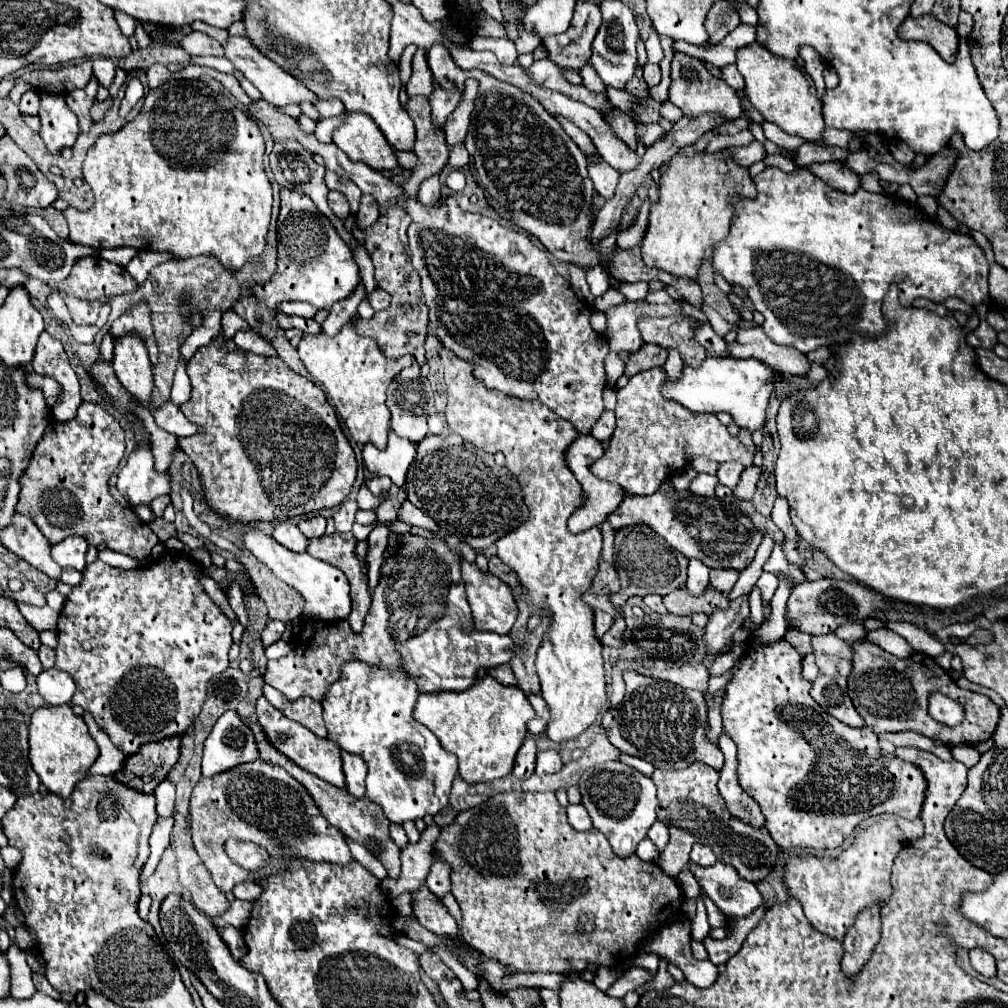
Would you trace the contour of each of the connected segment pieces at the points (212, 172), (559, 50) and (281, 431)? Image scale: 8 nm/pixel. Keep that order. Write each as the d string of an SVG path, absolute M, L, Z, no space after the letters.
M199 79L167 81L161 87L151 89L147 93L147 97L143 101L143 109L133 121L125 123L115 133L99 135L95 145L87 151L87 157L85 157L81 169L83 169L83 179L89 183L89 187L95 195L95 203L87 211L79 211L73 207L67 207L63 211L67 225L69 225L69 231L71 231L69 241L79 243L79 245L89 245L93 249L133 247L137 251L165 251L165 253L171 253L175 259L191 259L191 257L207 255L207 257L215 257L229 271L237 271L247 263L255 265L255 263L259 263L261 253L265 249L265 235L267 235L267 227L269 227L269 219L271 219L271 203L273 203L271 183L269 183L265 169L263 169L263 151L265 151L265 143L263 143L263 135L261 135L257 123L247 113L237 109L225 95L211 91Z
M577 1L571 25L565 33L543 39L543 47L549 51L549 59L567 69L581 69L591 55L591 41L601 25L599 7L593 3Z
M219 335L217 339L213 339L209 345L199 347L195 351L195 355L189 359L187 363L187 375L191 379L191 399L187 403L181 405L183 415L191 421L197 423L201 427L205 427L205 433L201 435L191 435L191 437L179 437L179 447L183 453L187 453L191 457L191 461L195 463L199 477L201 477L201 487L203 487L203 495L207 505L211 507L213 513L239 523L239 525L247 525L253 521L287 521L293 517L303 517L303 515L311 515L317 513L319 509L327 509L327 507L335 507L341 501L347 499L347 495L351 493L351 487L355 483L355 471L357 471L357 461L355 461L355 453L347 441L347 437L343 435L339 421L335 417L333 407L327 403L325 393L311 383L309 379L297 375L295 371L291 371L279 357L261 357L255 353L247 353L241 351L233 341L225 341L223 335Z

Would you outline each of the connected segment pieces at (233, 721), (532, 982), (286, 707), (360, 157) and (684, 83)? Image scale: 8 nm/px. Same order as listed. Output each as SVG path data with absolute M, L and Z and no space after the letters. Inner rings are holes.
M225 711L205 739L201 775L215 777L215 773L255 761L257 757L259 751L251 729L237 717L235 711Z
M481 955L481 973L495 993L507 993L509 989L519 987L547 987L555 993L561 989L561 973L511 973L505 965L499 965L499 961L485 955Z
M269 683L263 685L263 695L289 719L305 725L307 729L311 729L313 733L317 733L319 737L327 737L327 729L323 723L323 707L321 703L313 701L311 697L305 699L297 699L297 701L289 701L283 699L283 695L271 687Z
M349 111L347 121L335 129L333 143L347 153L351 161L365 163L377 171L391 171L397 167L397 157L385 141L381 129L365 113Z
M675 53L671 61L671 87L669 87L669 101L683 111L683 117L695 119L699 115L719 115L723 121L733 121L741 117L741 101L737 97L737 91L725 81L715 79L699 59Z

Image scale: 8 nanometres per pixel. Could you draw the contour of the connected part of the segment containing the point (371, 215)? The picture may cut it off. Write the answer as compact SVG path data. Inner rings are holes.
M363 195L359 203L359 211L357 211L357 227L365 231L369 225L373 225L373 221L377 221L377 217L379 217L379 211L373 197Z

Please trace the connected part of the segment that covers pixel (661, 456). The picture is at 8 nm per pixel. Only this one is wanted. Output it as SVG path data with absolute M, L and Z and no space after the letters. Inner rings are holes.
M663 367L641 371L629 379L629 383L617 391L617 427L609 445L589 469L603 481L617 483L625 495L653 495L661 481L685 468L695 455L705 455L715 463L739 461L751 467L753 455L741 445L737 437L731 437L727 427L719 423L715 415L689 413L683 405L661 397L661 385L667 381Z

